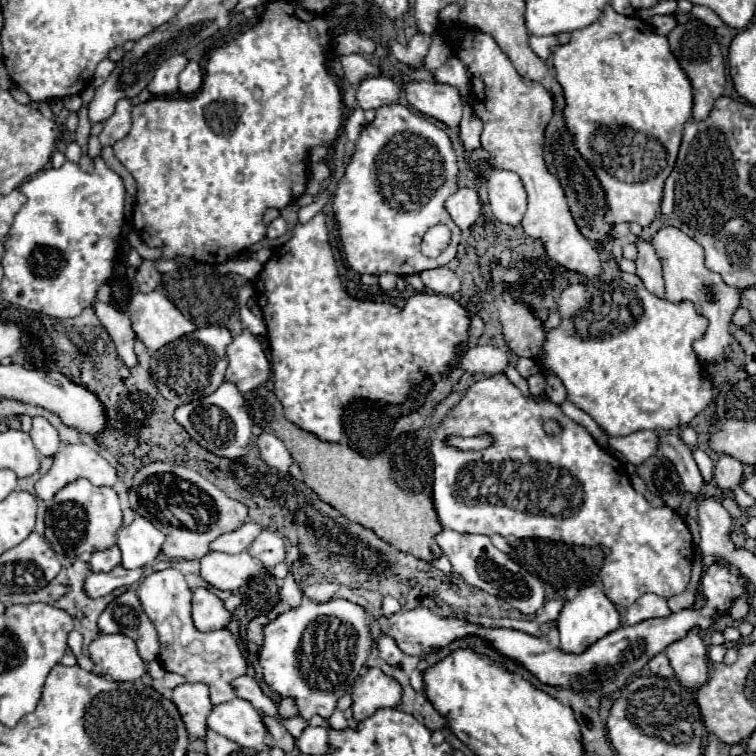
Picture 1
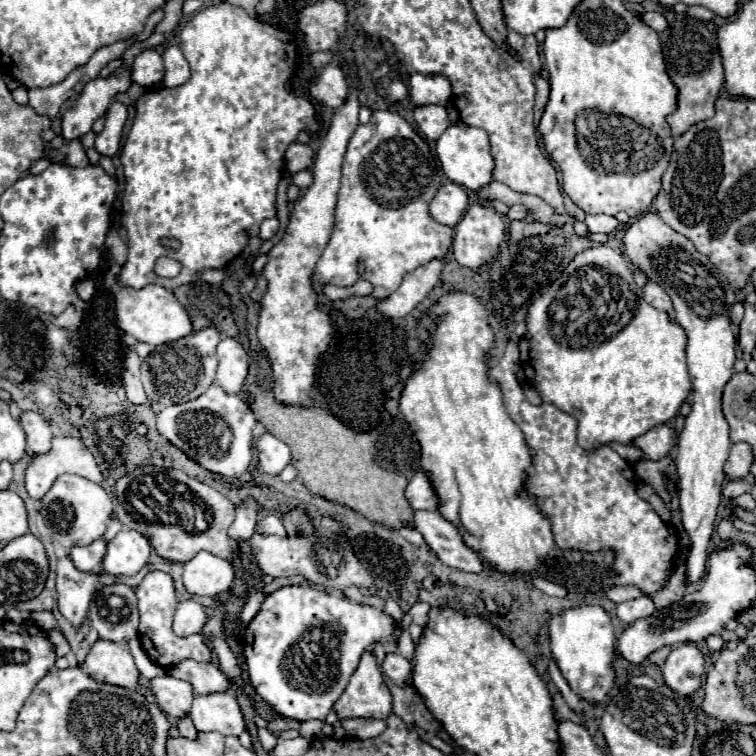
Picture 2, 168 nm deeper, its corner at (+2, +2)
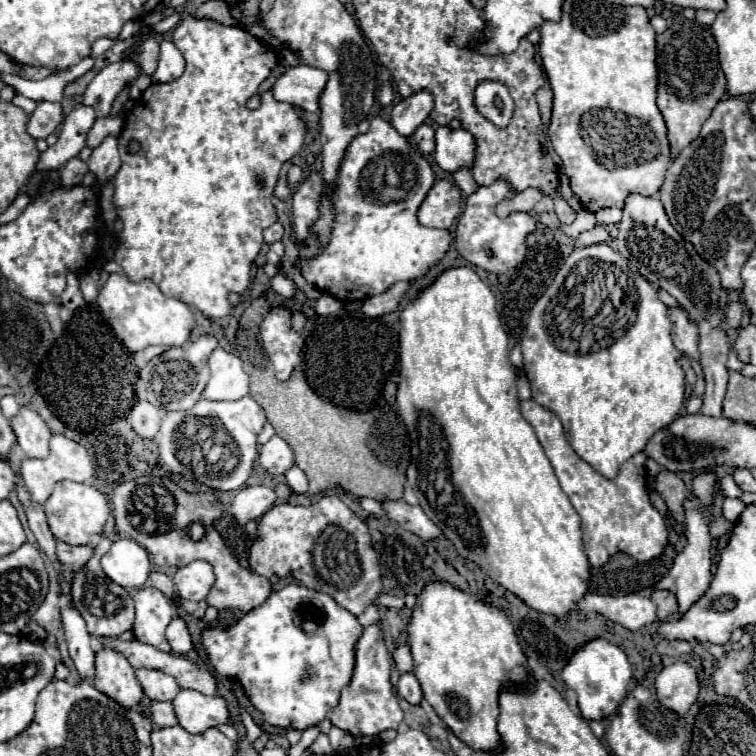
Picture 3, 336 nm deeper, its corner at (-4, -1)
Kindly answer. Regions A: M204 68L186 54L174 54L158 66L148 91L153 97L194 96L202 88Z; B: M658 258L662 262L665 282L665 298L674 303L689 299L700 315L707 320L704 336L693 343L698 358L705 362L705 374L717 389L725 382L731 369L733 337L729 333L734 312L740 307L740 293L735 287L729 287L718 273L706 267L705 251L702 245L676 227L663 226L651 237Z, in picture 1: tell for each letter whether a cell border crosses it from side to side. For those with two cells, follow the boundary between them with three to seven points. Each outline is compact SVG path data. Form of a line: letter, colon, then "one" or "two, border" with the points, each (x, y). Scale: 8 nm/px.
A: two, border (189, 60), (178, 75), (179, 94)
B: one

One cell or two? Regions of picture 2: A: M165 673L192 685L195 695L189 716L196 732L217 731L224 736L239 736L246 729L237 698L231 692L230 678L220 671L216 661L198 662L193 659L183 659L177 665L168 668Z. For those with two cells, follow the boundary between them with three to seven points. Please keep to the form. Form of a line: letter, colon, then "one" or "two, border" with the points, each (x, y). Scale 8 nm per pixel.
A: two, border (230, 690), (212, 692), (195, 694)

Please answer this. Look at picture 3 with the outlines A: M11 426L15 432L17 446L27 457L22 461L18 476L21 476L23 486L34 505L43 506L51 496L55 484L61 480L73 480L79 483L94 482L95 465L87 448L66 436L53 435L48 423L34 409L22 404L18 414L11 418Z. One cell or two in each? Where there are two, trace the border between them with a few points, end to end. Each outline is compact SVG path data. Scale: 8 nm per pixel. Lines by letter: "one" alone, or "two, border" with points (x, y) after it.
A: two, border (52, 434), (49, 440), (48, 455), (42, 458), (27, 459)

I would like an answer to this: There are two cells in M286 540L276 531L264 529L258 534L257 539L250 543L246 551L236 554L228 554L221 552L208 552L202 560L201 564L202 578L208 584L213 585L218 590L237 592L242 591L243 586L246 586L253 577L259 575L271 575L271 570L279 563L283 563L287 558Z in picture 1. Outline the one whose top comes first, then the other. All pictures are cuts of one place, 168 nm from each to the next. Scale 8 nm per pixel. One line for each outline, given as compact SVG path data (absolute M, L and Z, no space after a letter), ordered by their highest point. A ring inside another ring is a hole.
M264 529L260 532L257 539L254 539L253 543L250 543L249 547L247 547L248 553L252 557L259 559L259 562L270 570L285 561L287 549L288 545L286 545L285 538L270 529Z
M247 550L236 554L208 552L199 562L202 578L221 591L242 591L253 577L272 576L271 570Z

